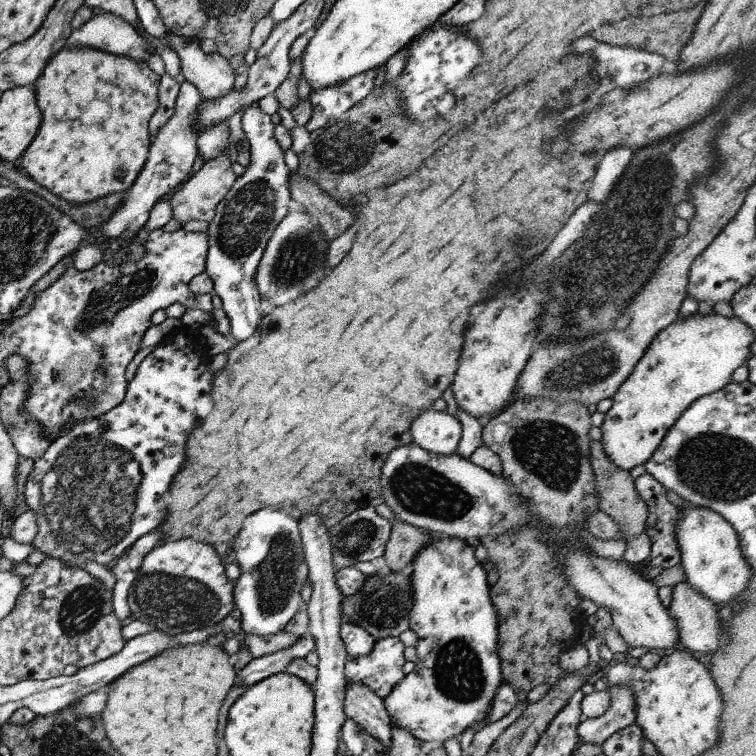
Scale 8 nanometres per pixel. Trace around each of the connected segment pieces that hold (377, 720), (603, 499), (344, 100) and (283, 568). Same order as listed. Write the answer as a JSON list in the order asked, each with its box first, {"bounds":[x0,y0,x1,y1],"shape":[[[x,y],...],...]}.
[{"bounds":[343,681,392,752],"shape":[[[347,681],[345,698],[343,698],[343,712],[345,712],[345,719],[353,718],[353,722],[357,722],[364,732],[367,732],[381,744],[383,752],[388,752],[392,736],[391,718],[387,715],[384,702],[369,691],[369,688],[365,688],[363,684],[349,684]]]},{"bounds":[589,441,648,541],"shape":[[[591,441],[591,444],[589,444],[589,465],[595,478],[598,511],[607,514],[619,526],[619,536],[623,541],[639,536],[641,532],[644,532],[644,523],[648,511],[643,500],[641,500],[641,496],[635,492],[634,480],[629,472],[624,472],[621,468],[615,467],[615,464],[612,464],[611,460],[608,460],[605,456],[600,442],[595,441]]]},{"bounds":[302,70,375,134],"shape":[[[369,70],[353,78],[347,78],[341,84],[321,88],[317,92],[305,92],[311,103],[311,117],[302,131],[306,134],[318,131],[327,124],[327,120],[339,118],[343,112],[353,108],[359,100],[363,100],[369,92],[372,92],[373,82],[375,82],[375,72]]]},{"bounds":[231,508,308,637],"shape":[[[271,508],[259,510],[243,520],[231,547],[231,559],[240,572],[233,582],[233,600],[241,614],[242,633],[263,637],[282,632],[302,606],[299,590],[308,580],[296,519]]]}]

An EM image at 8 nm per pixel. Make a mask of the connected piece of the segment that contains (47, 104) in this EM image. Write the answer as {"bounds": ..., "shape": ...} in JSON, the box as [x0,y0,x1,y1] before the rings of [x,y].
{"bounds":[17,48,159,206],"shape":[[[91,48],[60,49],[32,84],[42,120],[17,166],[51,195],[69,204],[79,206],[111,194],[124,194],[146,162],[151,140],[148,124],[158,106],[159,80],[143,61]]]}

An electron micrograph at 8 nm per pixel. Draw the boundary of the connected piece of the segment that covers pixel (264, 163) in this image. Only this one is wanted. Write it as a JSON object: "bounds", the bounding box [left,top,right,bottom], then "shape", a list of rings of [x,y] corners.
{"bounds":[204,100,291,343],"shape":[[[257,100],[243,111],[241,130],[249,146],[249,164],[219,200],[206,232],[208,250],[204,272],[213,283],[213,293],[219,297],[229,322],[229,333],[237,343],[255,332],[263,316],[254,282],[255,270],[275,226],[287,214],[287,202],[291,200],[287,188],[290,171],[275,141],[274,127],[271,116],[259,109]]]}

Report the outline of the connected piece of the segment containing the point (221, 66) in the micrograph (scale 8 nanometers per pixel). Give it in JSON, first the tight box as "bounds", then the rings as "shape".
{"bounds":[165,33,236,100],"shape":[[[169,33],[165,36],[165,43],[177,55],[185,81],[195,86],[203,99],[217,100],[233,90],[236,72],[219,53],[204,54],[197,41]]]}

